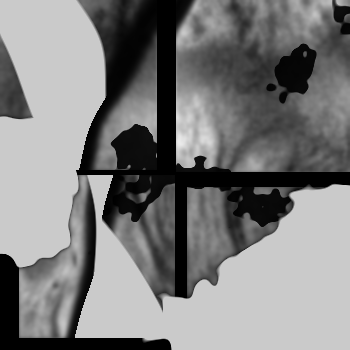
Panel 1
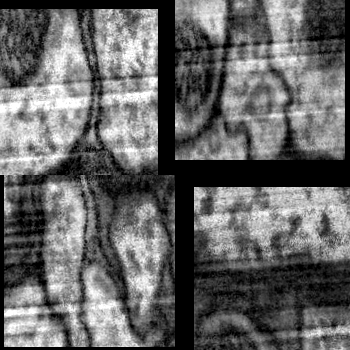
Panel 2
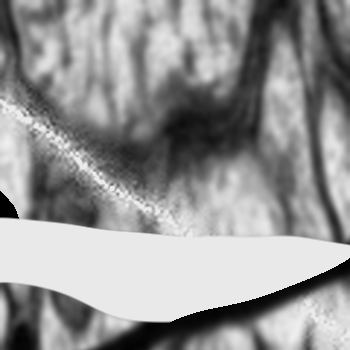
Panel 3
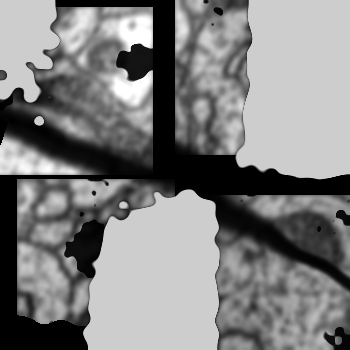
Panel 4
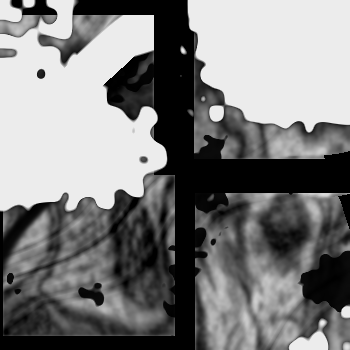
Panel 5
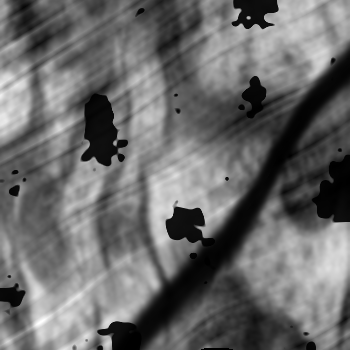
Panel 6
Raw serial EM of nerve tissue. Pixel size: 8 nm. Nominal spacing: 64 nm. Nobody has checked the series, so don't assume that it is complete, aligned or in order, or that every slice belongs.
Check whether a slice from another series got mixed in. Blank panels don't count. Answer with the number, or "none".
4

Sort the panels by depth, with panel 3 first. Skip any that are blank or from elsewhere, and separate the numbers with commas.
3, 1, 6, 2, 5

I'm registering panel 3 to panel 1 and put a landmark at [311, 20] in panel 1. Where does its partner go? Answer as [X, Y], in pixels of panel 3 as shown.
[62, 81]

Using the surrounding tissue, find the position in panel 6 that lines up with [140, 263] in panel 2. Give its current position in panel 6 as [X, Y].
[68, 98]

